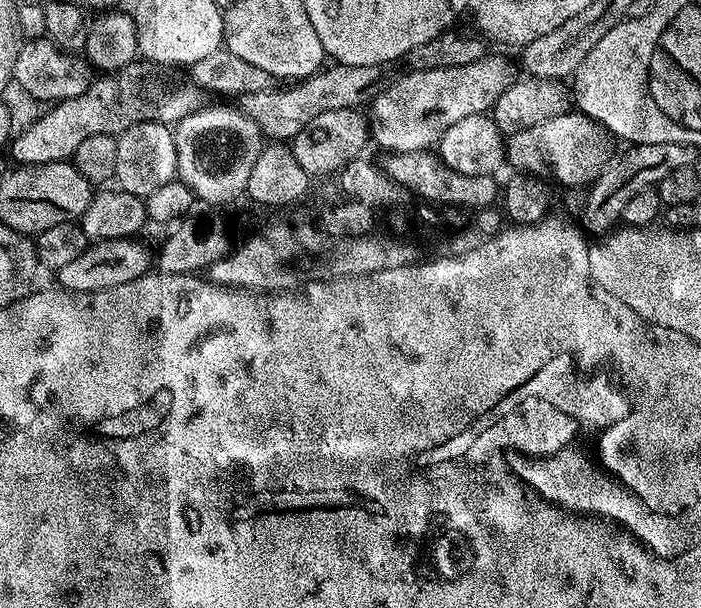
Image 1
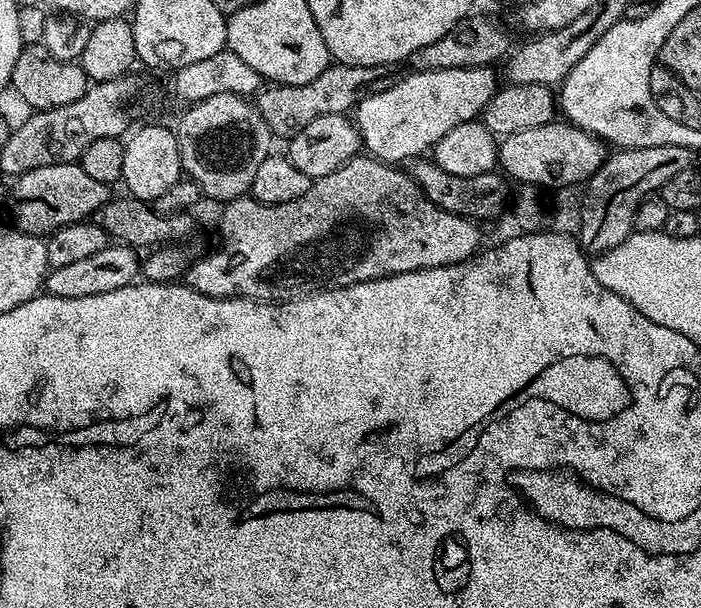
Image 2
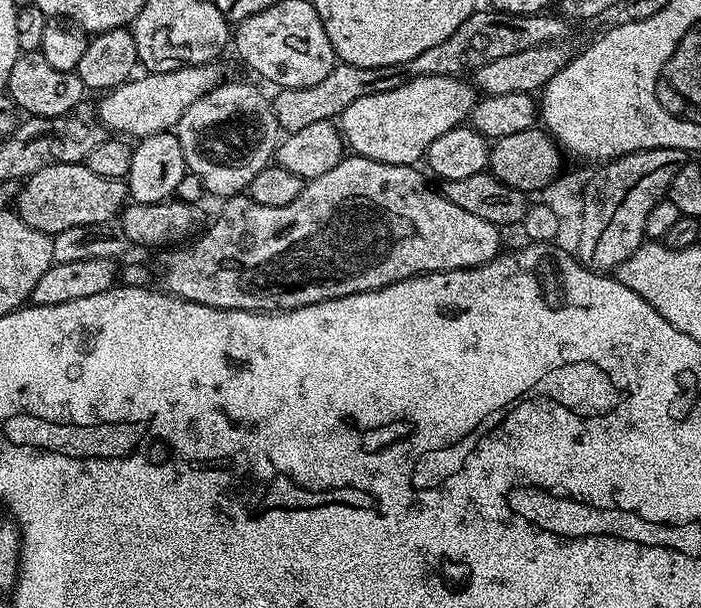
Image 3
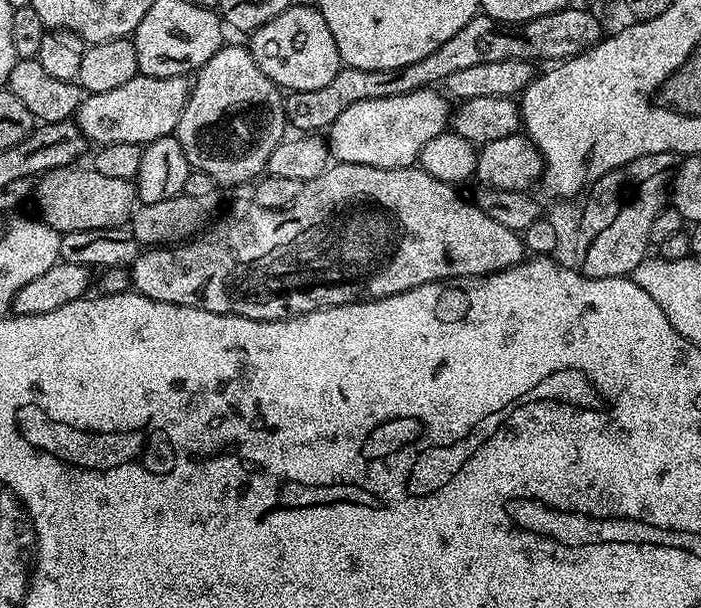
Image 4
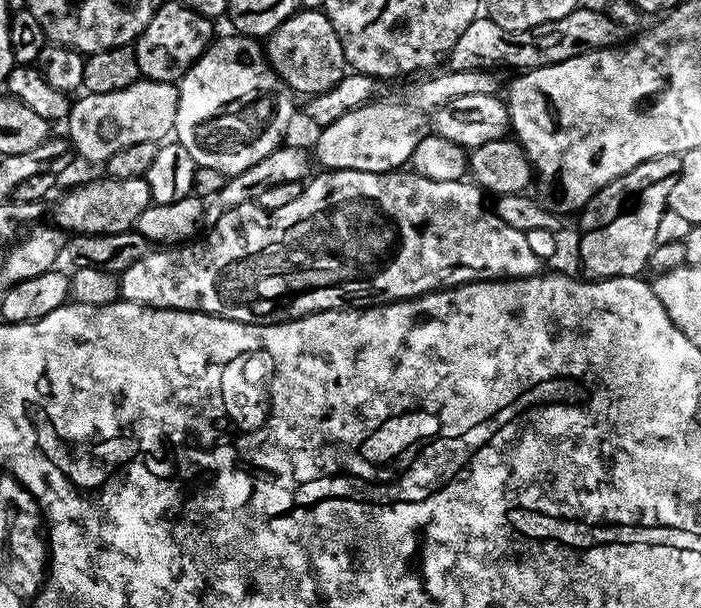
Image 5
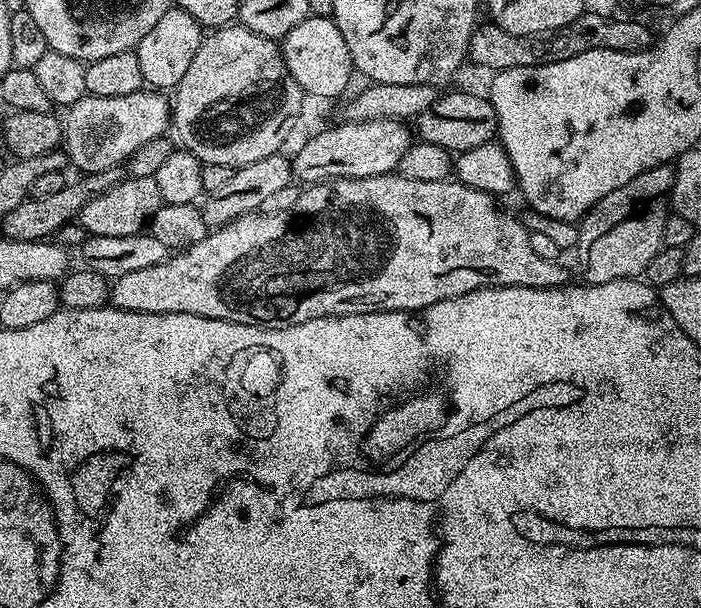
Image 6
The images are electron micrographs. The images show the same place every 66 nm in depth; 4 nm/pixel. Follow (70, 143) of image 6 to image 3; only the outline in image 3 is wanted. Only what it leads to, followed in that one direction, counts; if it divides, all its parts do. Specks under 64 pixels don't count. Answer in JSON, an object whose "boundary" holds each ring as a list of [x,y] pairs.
{"boundary":[[[216,62],[195,64],[169,72],[137,75],[99,97],[98,119],[109,133],[119,134],[124,138],[171,132],[179,124],[182,114],[186,114],[186,110],[194,106],[198,98],[202,98],[221,83],[222,76],[218,65]]]}

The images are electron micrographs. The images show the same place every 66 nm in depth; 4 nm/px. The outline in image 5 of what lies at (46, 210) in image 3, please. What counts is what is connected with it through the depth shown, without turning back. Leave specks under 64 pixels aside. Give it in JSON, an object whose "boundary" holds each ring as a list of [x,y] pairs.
{"boundary":[[[103,178],[104,180],[88,180],[85,184],[80,184],[77,188],[72,188],[56,204],[55,227],[64,229],[68,234],[118,234],[119,232],[133,231],[138,222],[138,214],[146,210],[152,203],[150,186],[147,179],[144,178],[126,178],[125,180],[113,180]]]}

